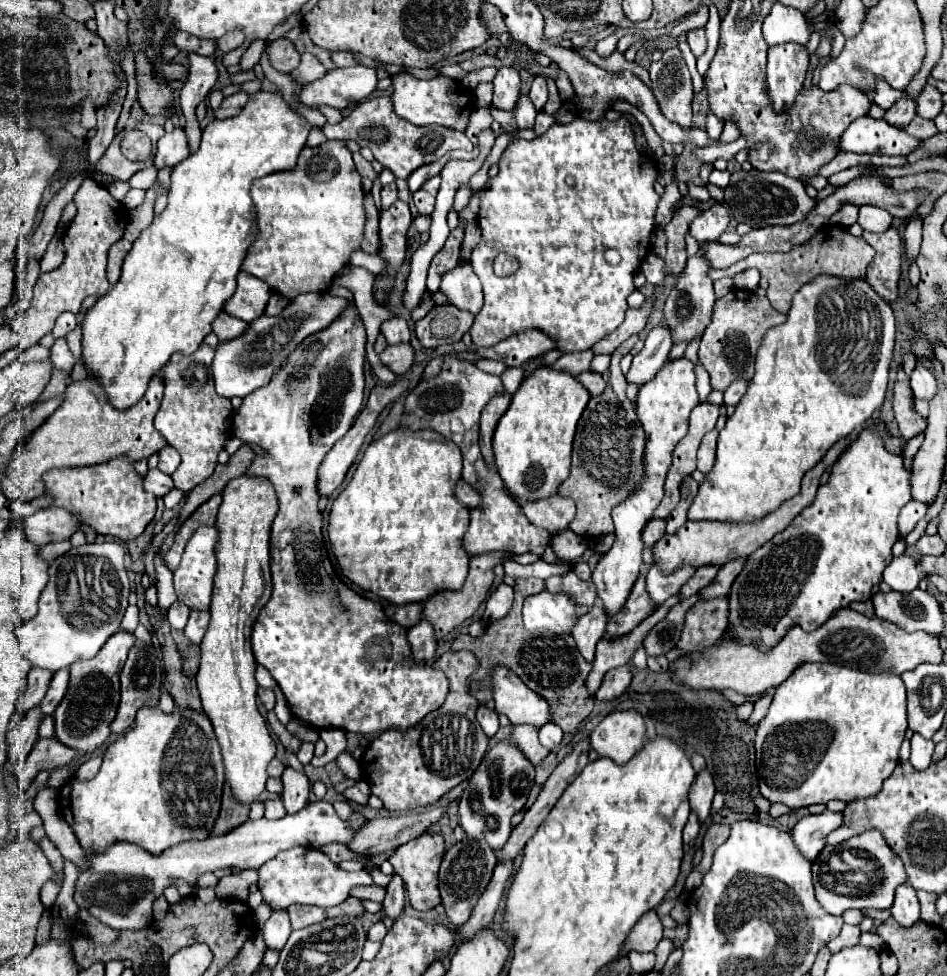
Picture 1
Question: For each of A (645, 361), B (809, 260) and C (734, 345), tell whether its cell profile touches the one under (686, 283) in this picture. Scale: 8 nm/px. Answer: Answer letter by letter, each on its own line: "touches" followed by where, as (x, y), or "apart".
A: touches (669, 331)
B: touches (709, 275)
C: touches (712, 318)

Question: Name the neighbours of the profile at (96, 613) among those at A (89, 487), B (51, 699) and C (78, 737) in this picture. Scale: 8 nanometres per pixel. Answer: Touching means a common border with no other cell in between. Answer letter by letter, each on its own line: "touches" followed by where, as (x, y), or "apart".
A: touches (116, 540)
B: touches (60, 670)
C: touches (97, 651)

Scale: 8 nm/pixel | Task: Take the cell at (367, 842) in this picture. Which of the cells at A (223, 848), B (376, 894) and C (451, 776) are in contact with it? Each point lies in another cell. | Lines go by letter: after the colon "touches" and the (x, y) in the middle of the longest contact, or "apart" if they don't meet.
A: touches (356, 832)
B: apart
C: touches (419, 809)

